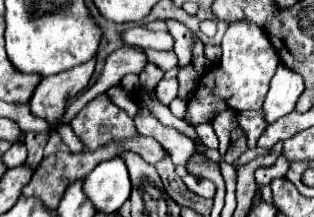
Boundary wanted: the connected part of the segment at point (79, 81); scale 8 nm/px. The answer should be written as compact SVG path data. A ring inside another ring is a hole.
M96 56L92 58L92 62L74 66L64 74L52 74L50 78L42 78L30 100L32 114L48 122L60 122L66 108L66 100L70 96L78 96L88 86L94 74L94 66Z

